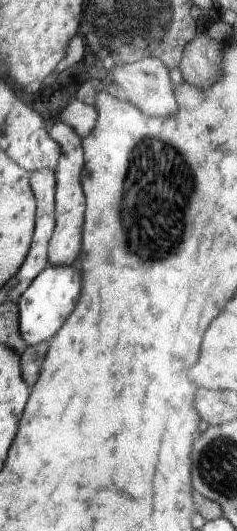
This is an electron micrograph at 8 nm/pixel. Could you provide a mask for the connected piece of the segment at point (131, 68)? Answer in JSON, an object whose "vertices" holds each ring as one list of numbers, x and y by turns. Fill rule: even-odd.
{"vertices":[[146,56,135,63,116,64,113,70,110,71,110,76,111,80,119,83,125,89,129,101,136,105,146,116,171,117,179,109,169,70,155,56]]}

